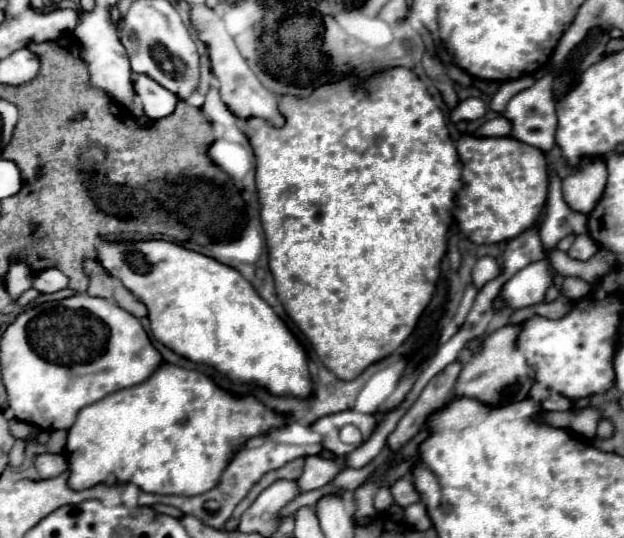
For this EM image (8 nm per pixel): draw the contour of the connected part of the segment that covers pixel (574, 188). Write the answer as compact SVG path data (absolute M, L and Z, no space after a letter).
M589 159L563 180L563 198L575 212L589 214L601 198L605 182L607 167L604 159Z

